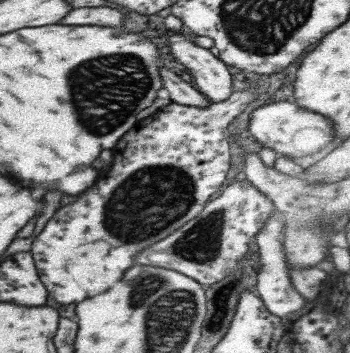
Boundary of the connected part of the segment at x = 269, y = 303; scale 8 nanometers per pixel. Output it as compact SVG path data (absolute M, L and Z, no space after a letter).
M272 217L266 221L266 227L262 227L262 231L256 235L254 243L258 245L258 251L260 251L260 261L262 261L262 267L260 267L260 273L258 273L258 281L256 281L256 293L260 297L260 301L264 303L264 307L280 317L280 319L286 319L290 317L292 313L298 313L304 305L306 305L306 299L296 293L296 289L292 287L292 281L290 281L290 275L288 275L288 267L286 267L286 257L284 257L284 249L280 249L278 245L278 233L282 229L282 223L276 223Z

